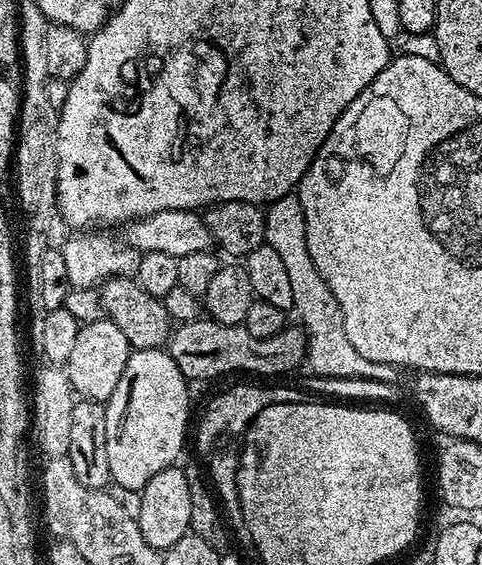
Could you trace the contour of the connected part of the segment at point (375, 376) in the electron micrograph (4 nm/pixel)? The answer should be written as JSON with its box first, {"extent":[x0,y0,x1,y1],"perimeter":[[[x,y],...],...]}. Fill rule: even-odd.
{"extent":[264,194,402,386],"perimeter":[[[299,194],[284,195],[273,203],[267,204],[264,220],[266,221],[264,241],[270,245],[270,249],[276,250],[278,258],[286,268],[286,274],[290,276],[290,289],[294,292],[292,311],[300,318],[298,323],[306,336],[306,367],[324,379],[369,379],[372,383],[394,386],[402,375],[401,368],[366,361],[366,357],[362,357],[362,353],[358,353],[358,349],[354,349],[354,345],[350,345],[350,340],[346,337],[346,328],[342,325],[342,309],[338,301],[334,301],[334,293],[330,293],[330,285],[322,281],[322,273],[318,273],[318,268],[310,257],[310,249],[306,249],[306,217],[302,213],[302,201]]]}

